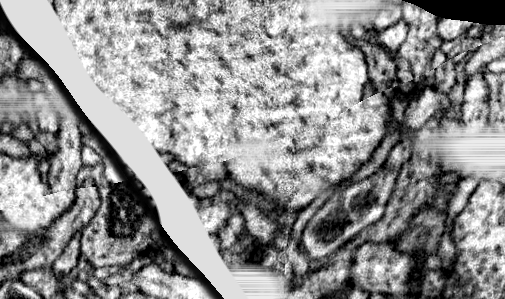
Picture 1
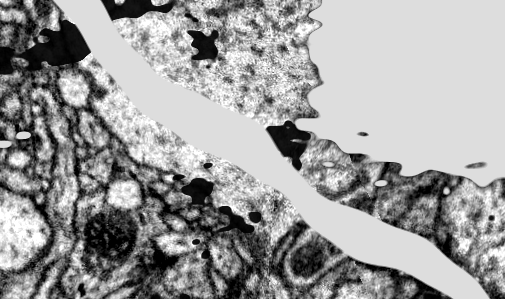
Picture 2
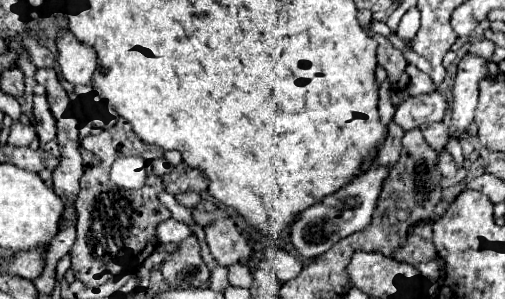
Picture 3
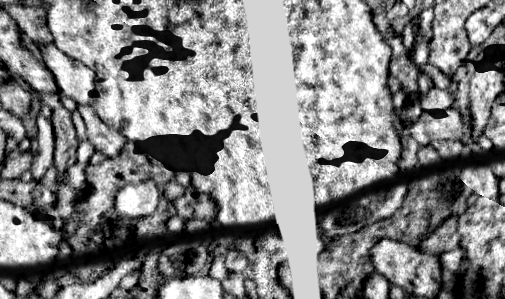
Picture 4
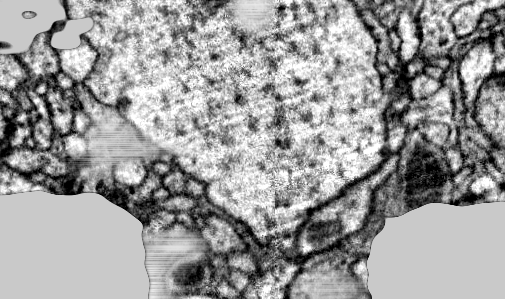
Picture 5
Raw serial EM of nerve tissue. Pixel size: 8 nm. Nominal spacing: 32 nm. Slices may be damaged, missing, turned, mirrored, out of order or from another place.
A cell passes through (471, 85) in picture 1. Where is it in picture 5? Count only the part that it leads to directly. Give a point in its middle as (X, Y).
(478, 65)

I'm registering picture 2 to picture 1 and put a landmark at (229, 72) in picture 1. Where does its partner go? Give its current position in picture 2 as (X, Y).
(260, 60)

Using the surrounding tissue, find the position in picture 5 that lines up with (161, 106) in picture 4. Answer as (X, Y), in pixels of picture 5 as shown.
(163, 87)

